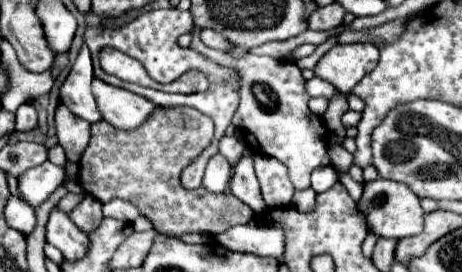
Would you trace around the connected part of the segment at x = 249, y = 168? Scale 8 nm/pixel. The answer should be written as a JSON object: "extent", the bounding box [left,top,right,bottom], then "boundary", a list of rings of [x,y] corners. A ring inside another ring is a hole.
{"extent":[229,156,267,218],"boundary":[[[247,156],[247,158],[239,160],[239,164],[233,168],[229,190],[239,200],[243,200],[245,204],[249,204],[259,218],[263,218],[267,214],[265,212],[267,206],[265,206],[265,202],[261,198],[259,182],[257,182],[257,176],[255,176],[255,170],[253,170],[253,158]]]}

